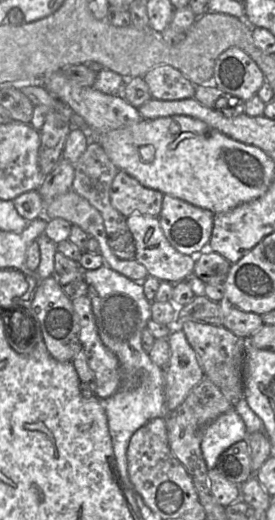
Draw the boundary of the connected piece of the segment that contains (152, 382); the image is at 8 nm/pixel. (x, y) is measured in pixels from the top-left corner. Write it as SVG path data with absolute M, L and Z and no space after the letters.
M104 264L98 269L83 272L88 285L98 334L103 344L112 351L124 373L131 378L111 397L101 400L107 417L114 457L120 478L127 488L132 488L127 470L126 452L131 436L154 418L165 418L169 412L164 394L164 373L144 351L142 331L151 319L151 301L144 295L141 282L135 282Z

